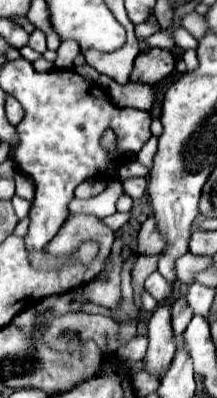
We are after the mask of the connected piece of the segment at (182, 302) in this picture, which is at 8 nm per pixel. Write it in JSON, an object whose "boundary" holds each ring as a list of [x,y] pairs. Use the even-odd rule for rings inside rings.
{"boundary":[[[180,295],[176,301],[174,301],[174,307],[172,307],[172,329],[174,329],[174,335],[176,339],[182,337],[182,333],[186,331],[190,319],[194,317],[194,311],[190,309],[188,301],[184,295]]]}

